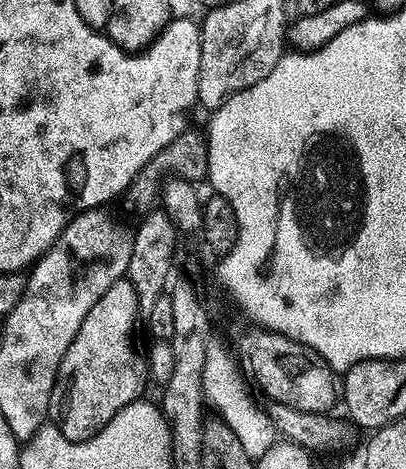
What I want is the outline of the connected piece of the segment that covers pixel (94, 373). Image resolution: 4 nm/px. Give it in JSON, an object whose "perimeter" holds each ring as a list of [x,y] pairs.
{"perimeter":[[[129,279],[115,281],[87,310],[79,334],[71,342],[57,371],[49,399],[49,420],[68,440],[89,440],[103,430],[123,406],[138,399],[147,383],[147,363],[133,345],[139,309],[135,288]]]}

